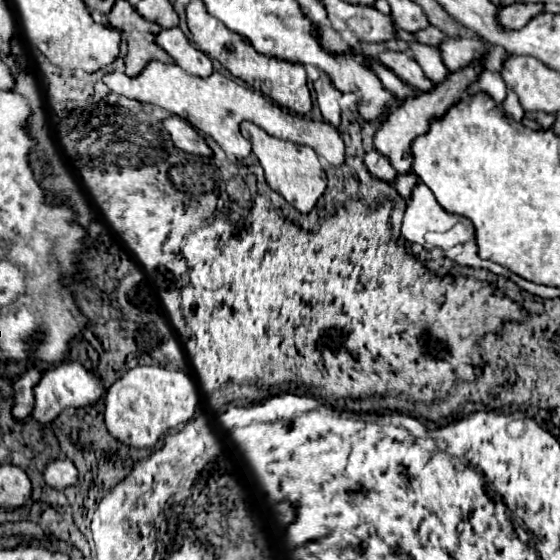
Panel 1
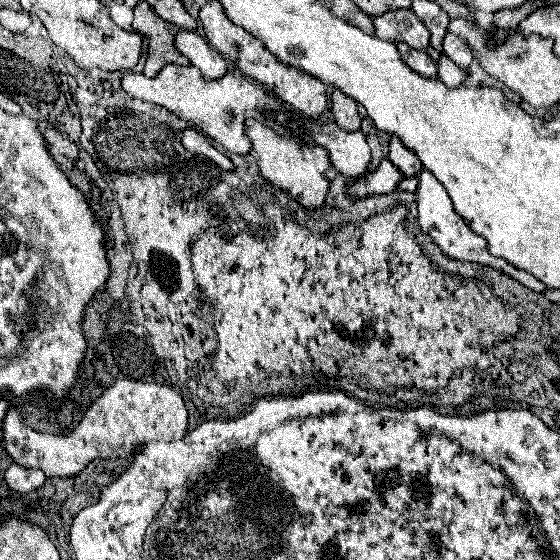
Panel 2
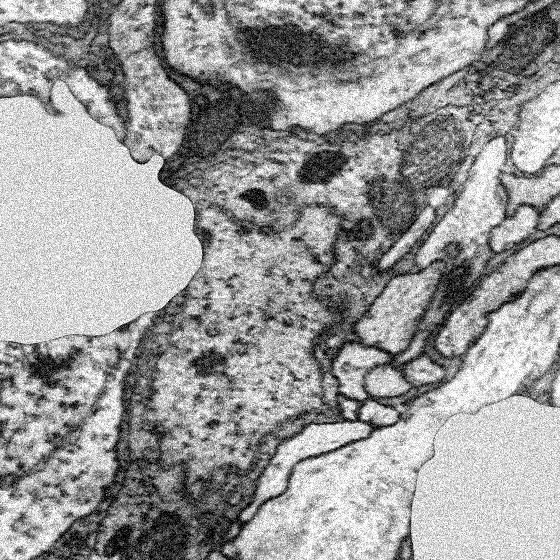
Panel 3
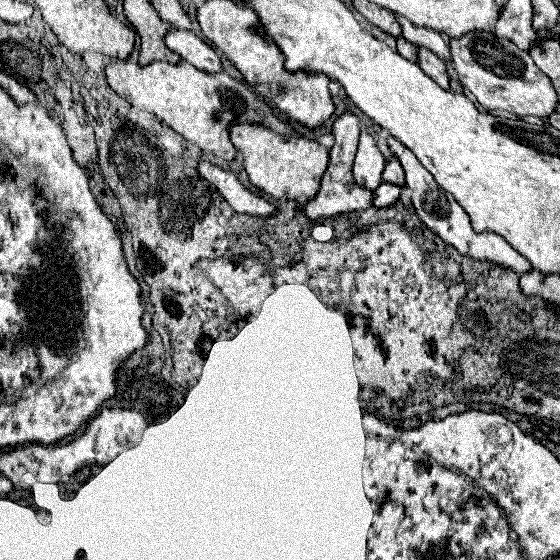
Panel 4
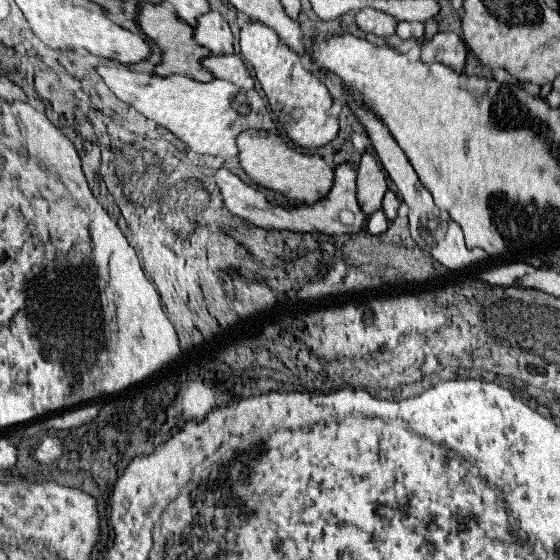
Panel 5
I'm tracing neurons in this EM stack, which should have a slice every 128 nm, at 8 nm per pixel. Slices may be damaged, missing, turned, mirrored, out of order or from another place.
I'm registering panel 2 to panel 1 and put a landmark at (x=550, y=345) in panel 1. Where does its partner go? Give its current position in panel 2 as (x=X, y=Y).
(x=559, y=352)

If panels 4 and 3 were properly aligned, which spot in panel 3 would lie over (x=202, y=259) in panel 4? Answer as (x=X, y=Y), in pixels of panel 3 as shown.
(x=327, y=218)

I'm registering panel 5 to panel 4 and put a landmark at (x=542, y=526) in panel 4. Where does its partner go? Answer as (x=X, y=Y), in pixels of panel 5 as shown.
(x=555, y=512)

